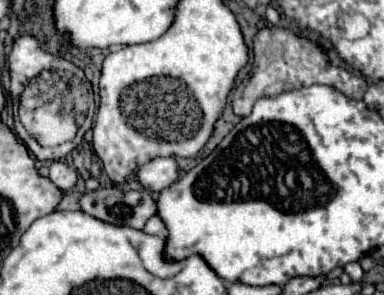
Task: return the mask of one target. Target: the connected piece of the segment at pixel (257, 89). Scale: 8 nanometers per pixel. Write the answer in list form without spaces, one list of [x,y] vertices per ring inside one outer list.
[[[264,27],[254,37],[254,73],[242,93],[240,99],[234,99],[234,113],[240,117],[248,117],[256,99],[260,97],[276,97],[282,91],[306,87],[312,83],[332,85],[344,95],[352,99],[362,99],[368,83],[362,75],[354,75],[342,67],[334,67],[328,59],[328,53],[314,41],[292,33],[286,27]]]

